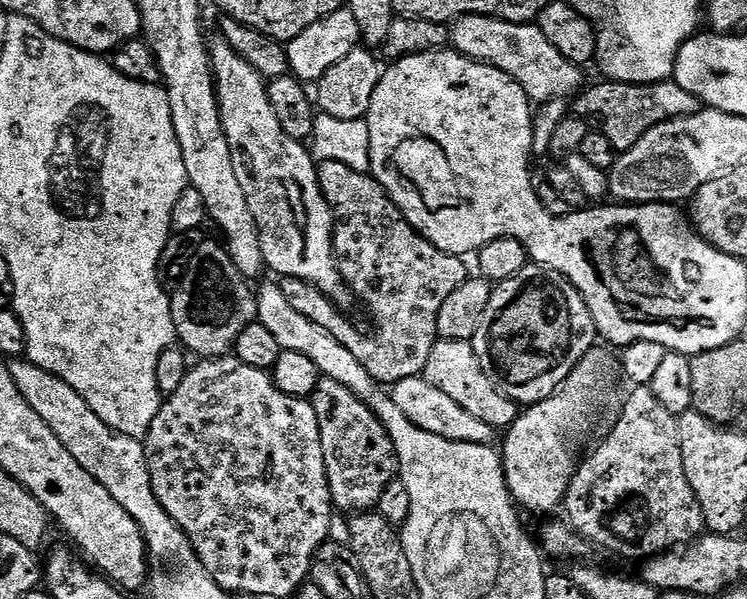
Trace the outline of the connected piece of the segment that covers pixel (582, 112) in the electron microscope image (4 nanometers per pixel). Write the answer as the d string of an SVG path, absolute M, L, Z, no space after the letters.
M600 82L593 88L588 88L576 100L576 116L588 123L593 132L602 134L606 142L622 153L642 134L646 134L654 126L667 120L677 120L683 116L693 116L702 110L700 99L694 94L686 94L682 86L675 82L663 84L618 84L615 82Z

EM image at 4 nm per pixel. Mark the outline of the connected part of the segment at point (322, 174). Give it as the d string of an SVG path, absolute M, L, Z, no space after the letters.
M323 162L316 169L316 178L320 183L320 190L324 195L324 201L328 204L329 210L332 212L332 253L336 256L336 266L340 269L340 274L344 279L345 284L351 289L351 295L355 297L357 301L359 299L362 303L368 307L368 316L372 319L372 332L363 332L360 328L355 328L352 324L347 324L346 321L340 320L334 327L334 335L337 342L340 343L348 351L349 357L364 367L364 372L368 376L373 376L380 384L385 386L391 386L402 382L406 378L411 376L420 376L423 373L426 362L430 358L430 350L434 350L436 341L438 339L436 335L436 327L438 326L438 310L442 310L442 302L446 302L446 298L450 298L450 294L454 294L454 290L458 290L458 286L462 286L464 281L469 279L470 268L468 268L463 259L459 256L451 256L446 254L442 250L438 250L433 244L427 240L424 236L421 236L407 220L401 212L396 209L396 205L392 203L392 200L384 193L384 187L372 179L371 175L355 172L350 170L350 166L342 166L342 162Z

